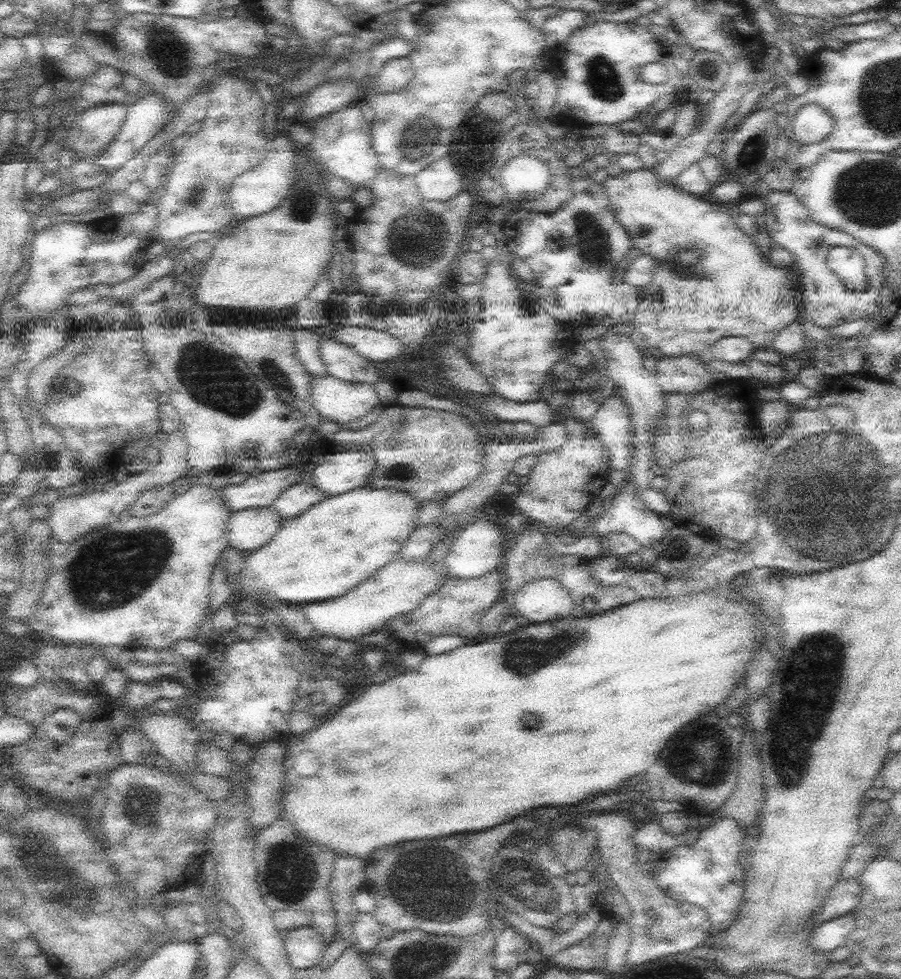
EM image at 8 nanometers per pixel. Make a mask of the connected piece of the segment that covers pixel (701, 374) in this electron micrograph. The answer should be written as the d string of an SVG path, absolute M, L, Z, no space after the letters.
M702 354L668 355L656 362L655 374L665 393L702 392L714 383L712 371L700 360Z

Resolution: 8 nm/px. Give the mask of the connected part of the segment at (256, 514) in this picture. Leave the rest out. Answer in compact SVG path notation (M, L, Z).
M272 505L233 512L228 521L229 546L247 554L266 546L283 524Z

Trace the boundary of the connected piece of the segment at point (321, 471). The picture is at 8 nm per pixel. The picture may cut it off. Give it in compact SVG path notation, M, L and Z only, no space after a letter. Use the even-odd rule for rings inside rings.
M348 451L326 454L318 458L316 469L307 479L312 486L329 496L363 488L370 480L376 460L369 451Z

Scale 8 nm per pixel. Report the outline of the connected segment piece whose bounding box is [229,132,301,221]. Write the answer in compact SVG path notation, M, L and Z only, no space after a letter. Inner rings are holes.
M277 132L271 142L270 152L260 164L246 171L234 179L230 200L232 208L235 210L236 220L246 220L252 217L270 212L278 208L282 201L289 195L290 189L297 181L295 167L298 165L301 153L294 150L295 142L290 139L286 132Z

